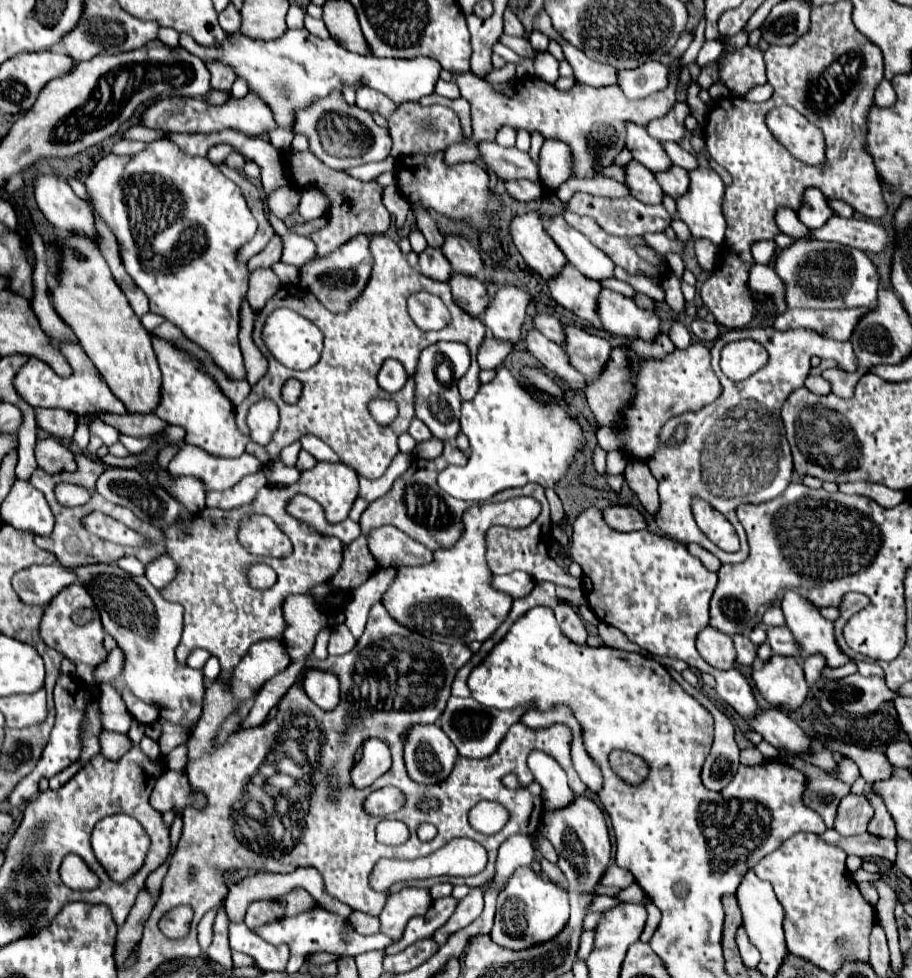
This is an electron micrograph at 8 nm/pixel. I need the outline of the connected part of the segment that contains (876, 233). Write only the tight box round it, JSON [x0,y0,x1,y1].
[808,216,888,252]

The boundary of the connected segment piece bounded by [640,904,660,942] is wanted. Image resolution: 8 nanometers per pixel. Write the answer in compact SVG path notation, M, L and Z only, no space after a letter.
M646 904L646 910L648 910L648 920L646 920L644 932L642 932L642 936L640 936L642 942L650 942L654 930L656 930L658 924L660 924L660 910L658 910L658 908L650 908L650 904Z

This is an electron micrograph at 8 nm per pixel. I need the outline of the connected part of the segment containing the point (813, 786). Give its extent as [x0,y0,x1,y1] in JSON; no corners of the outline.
[802,768,850,828]

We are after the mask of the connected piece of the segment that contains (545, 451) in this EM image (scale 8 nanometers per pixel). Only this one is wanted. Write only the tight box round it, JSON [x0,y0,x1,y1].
[438,368,586,502]

